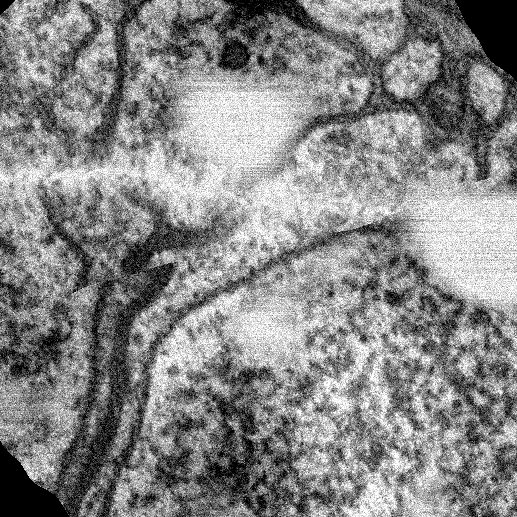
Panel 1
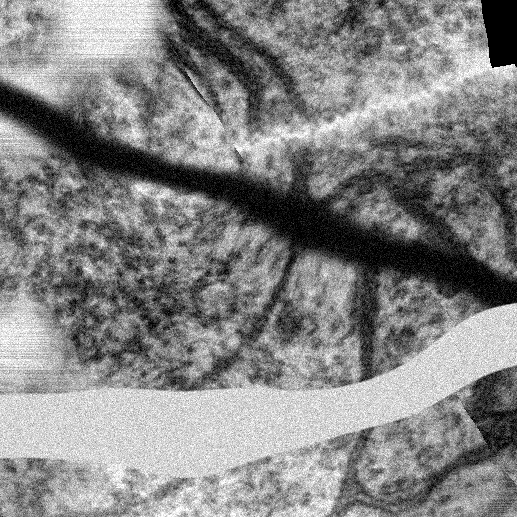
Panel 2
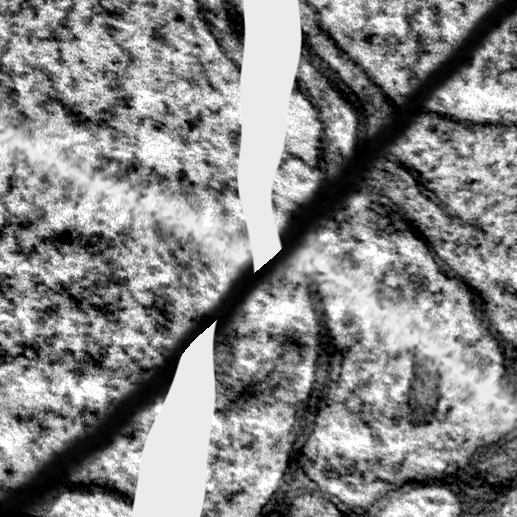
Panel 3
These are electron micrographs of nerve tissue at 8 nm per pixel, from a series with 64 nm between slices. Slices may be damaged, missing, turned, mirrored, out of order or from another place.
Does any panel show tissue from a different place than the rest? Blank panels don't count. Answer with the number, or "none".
none

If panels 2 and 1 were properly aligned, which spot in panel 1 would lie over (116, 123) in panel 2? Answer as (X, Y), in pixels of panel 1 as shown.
(217, 444)

